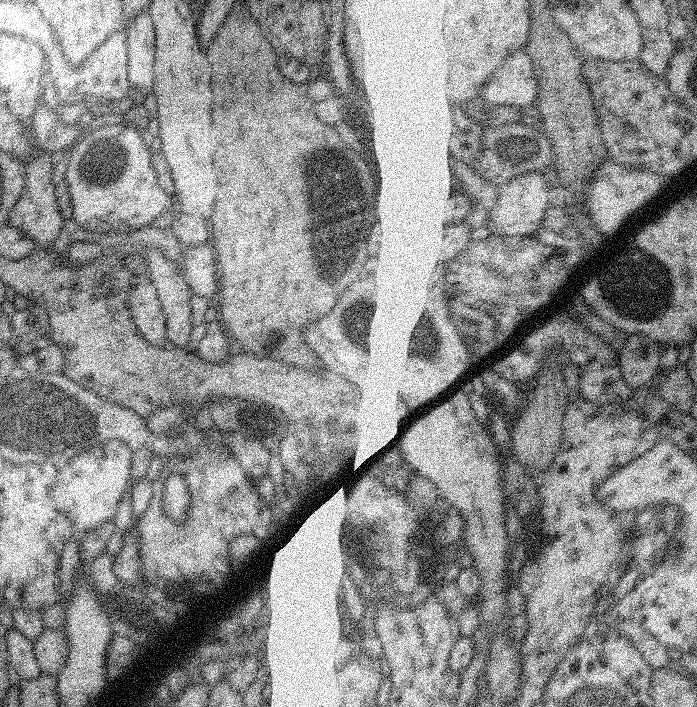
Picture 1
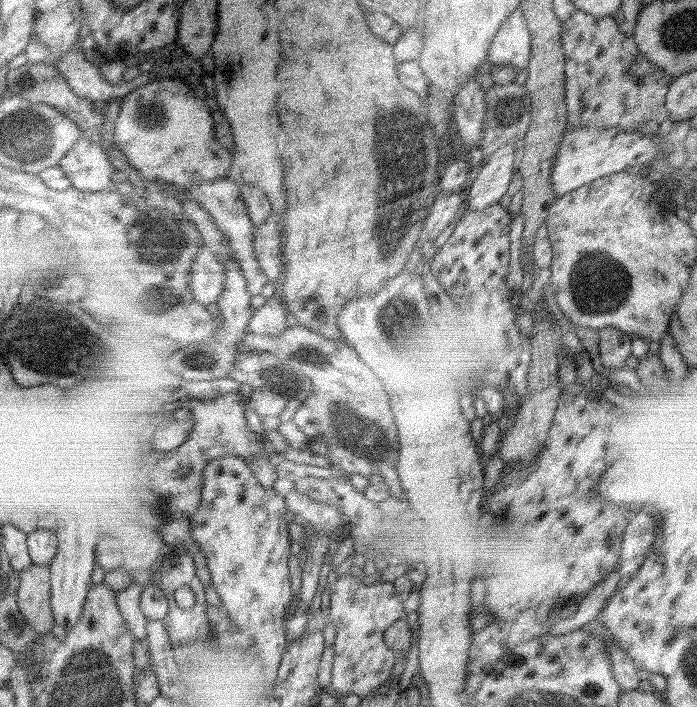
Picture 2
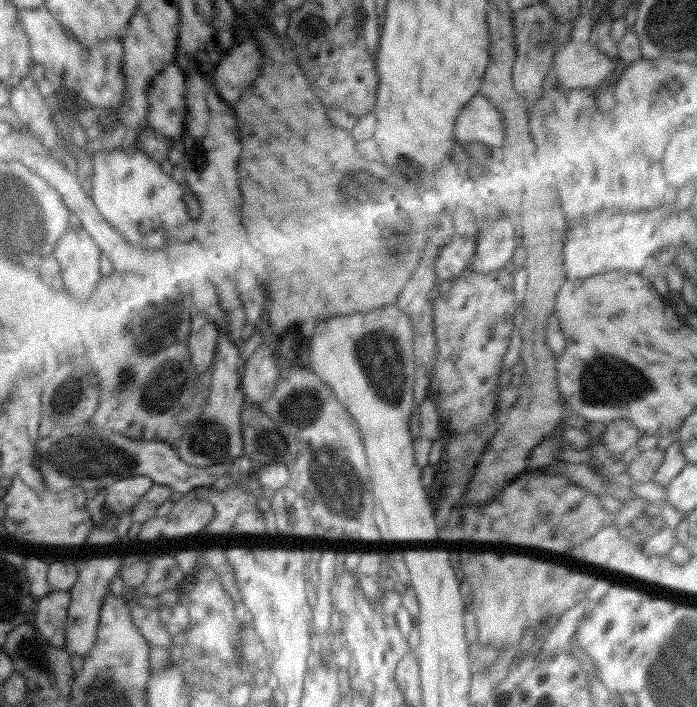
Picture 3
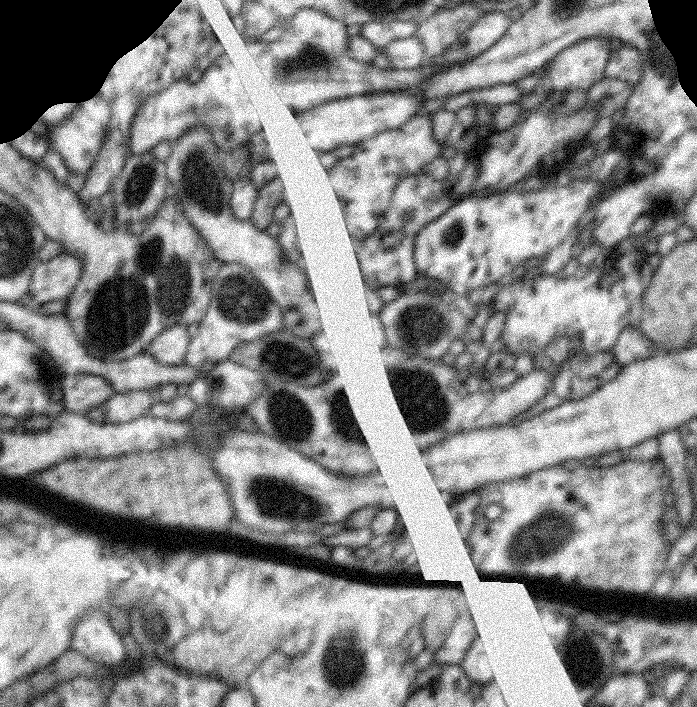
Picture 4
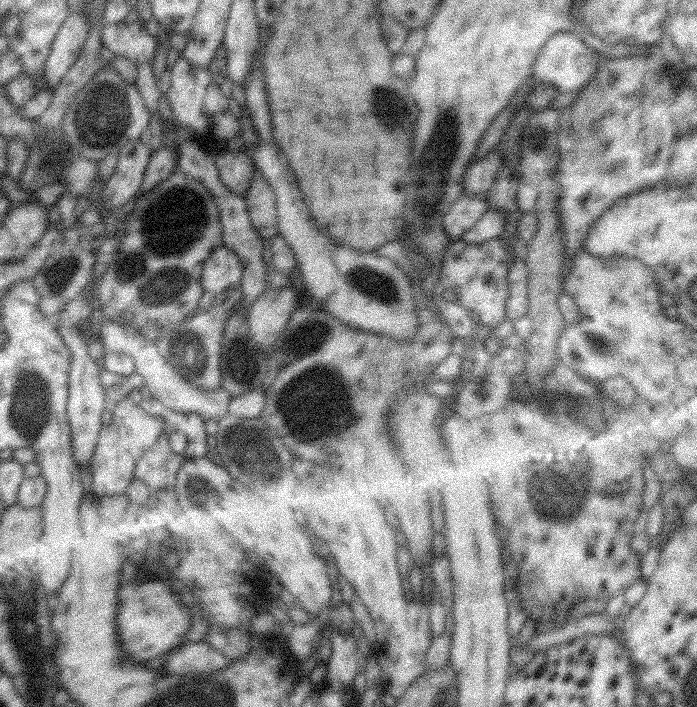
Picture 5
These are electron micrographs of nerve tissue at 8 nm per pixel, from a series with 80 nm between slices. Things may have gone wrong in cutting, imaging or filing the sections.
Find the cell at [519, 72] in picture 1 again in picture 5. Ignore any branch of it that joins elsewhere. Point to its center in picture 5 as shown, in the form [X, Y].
[565, 60]

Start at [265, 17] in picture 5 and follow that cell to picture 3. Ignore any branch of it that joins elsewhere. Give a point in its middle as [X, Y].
[239, 69]

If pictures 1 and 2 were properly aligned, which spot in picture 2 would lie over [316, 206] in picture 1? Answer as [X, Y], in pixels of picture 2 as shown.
[383, 179]

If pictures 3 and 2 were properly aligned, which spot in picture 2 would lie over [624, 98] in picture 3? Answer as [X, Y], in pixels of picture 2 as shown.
[642, 30]

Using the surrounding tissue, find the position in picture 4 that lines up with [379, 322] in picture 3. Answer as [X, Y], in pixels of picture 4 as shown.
[253, 516]

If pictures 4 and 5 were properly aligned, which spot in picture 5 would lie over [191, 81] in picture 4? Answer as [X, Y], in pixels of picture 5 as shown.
[2, 332]

